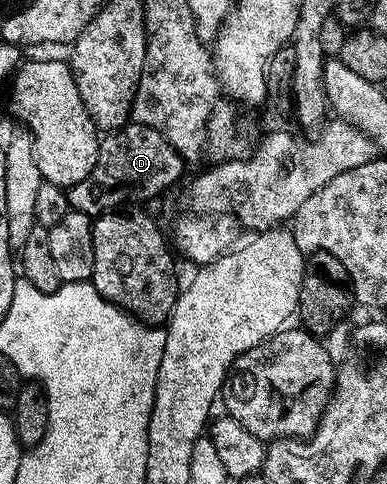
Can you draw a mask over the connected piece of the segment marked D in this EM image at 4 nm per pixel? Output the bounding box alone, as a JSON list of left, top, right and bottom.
[67,122,187,218]

